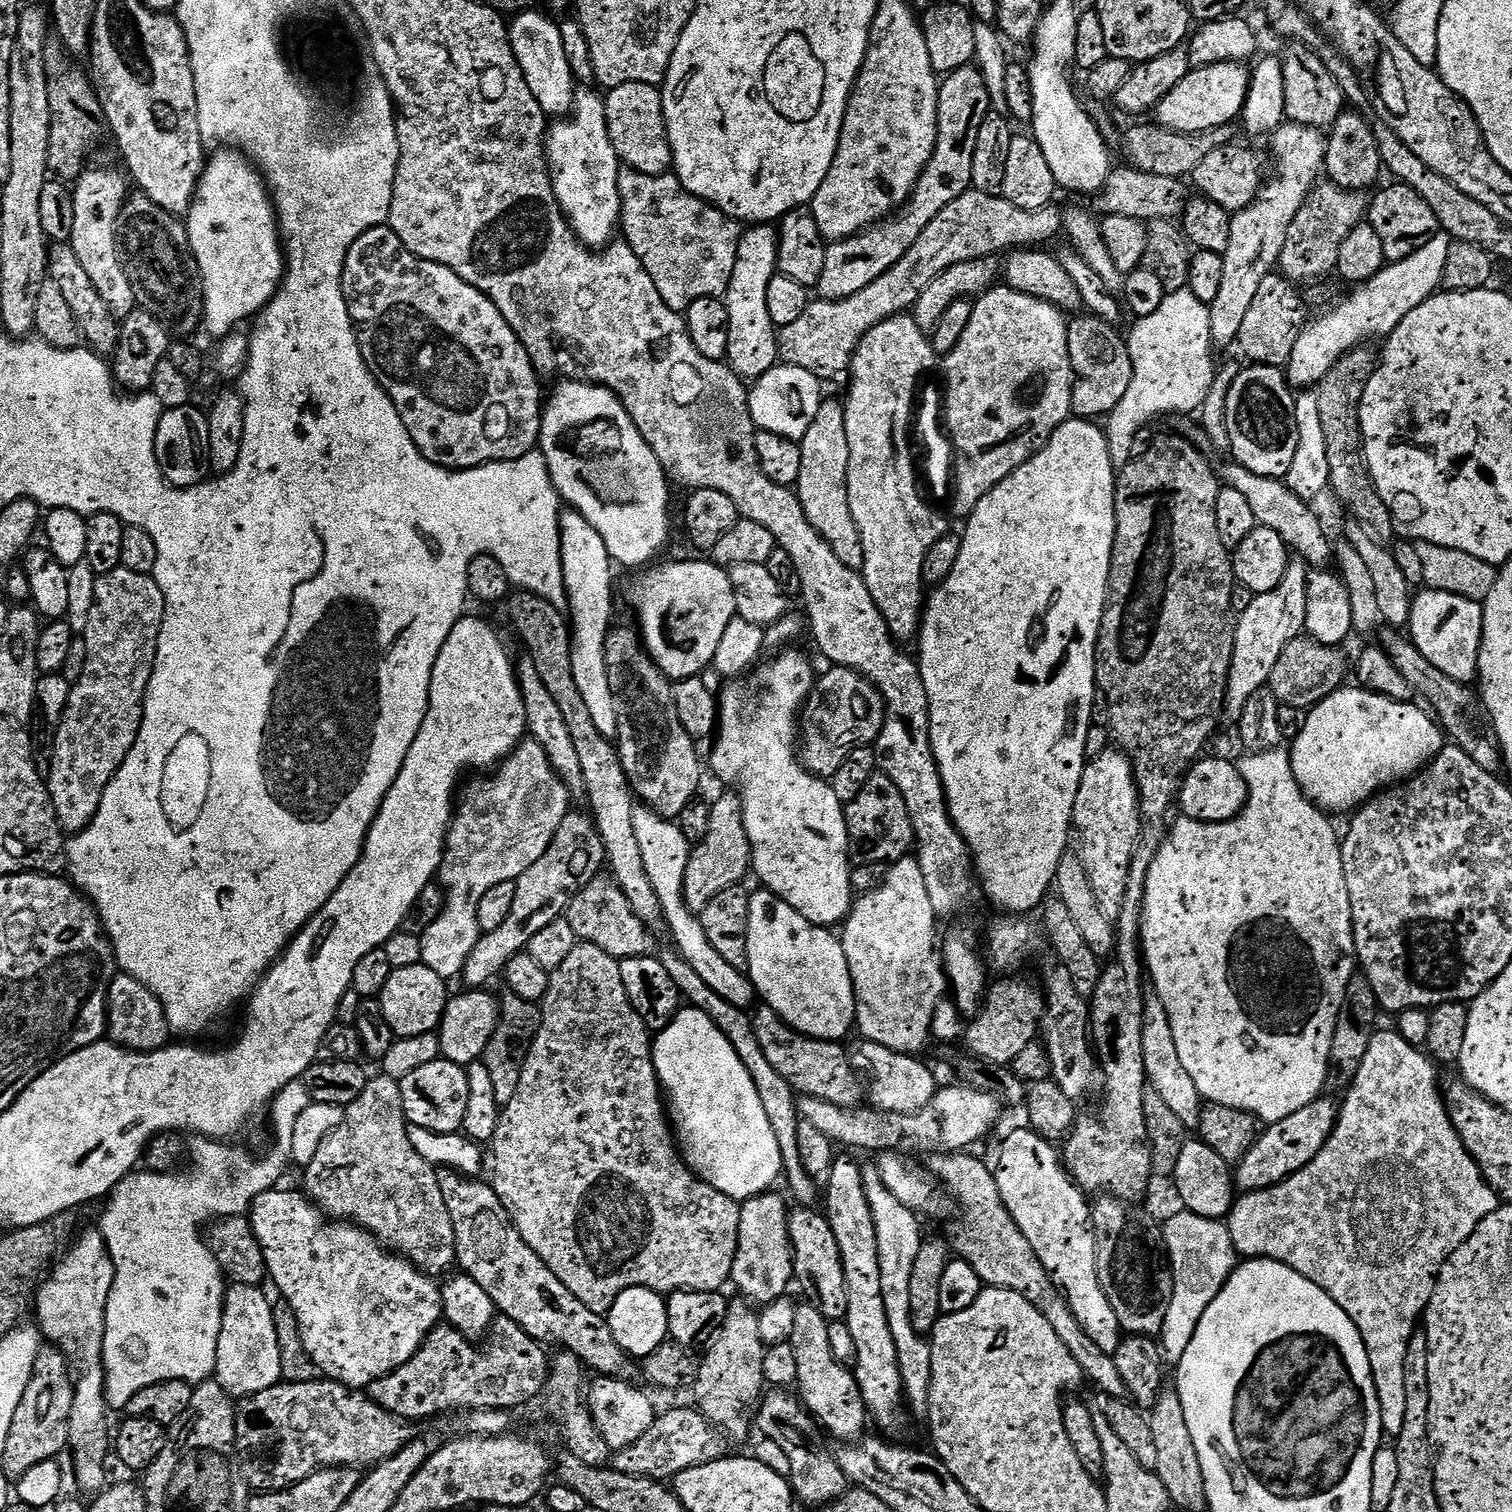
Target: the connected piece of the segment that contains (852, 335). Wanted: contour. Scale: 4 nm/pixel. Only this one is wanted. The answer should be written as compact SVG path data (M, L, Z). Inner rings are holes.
M984 190L963 192L958 198L954 198L954 202L950 202L950 206L946 206L946 210L942 210L942 214L938 214L938 218L934 218L934 222L930 222L930 226L926 226L926 230L922 230L922 234L918 234L914 246L906 250L904 257L894 266L887 268L877 280L870 282L866 290L858 290L858 294L841 300L813 299L796 321L790 322L790 326L779 329L779 359L785 364L792 364L795 368L814 374L821 382L827 382L831 376L836 376L839 372L841 375L848 370L860 339L870 329L882 323L883 320L907 313L926 290L926 286L929 286L930 282L948 268L958 266L959 263L982 259L984 256L996 256L1004 251L1007 253L1009 250L1024 250L1029 246L1044 246L1042 244L1054 239L1056 232L1058 234L1060 231L1061 209L1059 207L1049 206L1027 212L1016 209L999 195L989 194Z

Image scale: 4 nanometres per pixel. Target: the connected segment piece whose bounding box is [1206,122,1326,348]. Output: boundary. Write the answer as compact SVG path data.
M1286 122L1271 133L1270 148L1277 180L1261 185L1250 206L1233 213L1225 250L1221 253L1222 279L1213 302L1208 305L1207 326L1215 347L1226 347L1237 341L1242 321L1254 295L1279 263L1282 246L1290 222L1297 216L1322 174L1325 158L1325 139L1315 128Z

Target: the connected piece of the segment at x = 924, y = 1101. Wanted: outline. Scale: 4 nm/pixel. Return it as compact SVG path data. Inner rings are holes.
M861 1043L861 1048L857 1050L856 1056L851 1057L852 1067L856 1069L859 1079L866 1085L866 1096L870 1101L871 1107L880 1109L884 1112L893 1112L894 1114L913 1115L915 1112L923 1110L935 1095L938 1085L932 1076L932 1069L926 1063L923 1064L920 1058L912 1054L902 1052L891 1052L881 1044Z

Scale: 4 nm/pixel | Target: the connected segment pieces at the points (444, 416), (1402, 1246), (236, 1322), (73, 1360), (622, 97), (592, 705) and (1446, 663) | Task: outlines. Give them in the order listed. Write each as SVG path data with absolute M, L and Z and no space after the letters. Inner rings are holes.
M377 226L366 230L350 246L344 258L344 269L341 272L340 285L344 300L348 304L349 318L355 329L356 344L360 348L366 366L371 370L372 376L379 382L386 395L392 400L392 405L398 410L402 422L414 446L431 464L439 468L459 470L461 468L477 468L483 464L493 464L499 460L517 460L537 447L540 438L541 409L536 408L532 399L536 396L536 376L532 361L524 353L524 347L512 328L502 318L502 314L485 299L476 288L471 288L464 280L440 264L429 260L418 260L411 252L405 252L399 243L394 242L391 228Z
M1394 1030L1388 1032L1377 1031L1371 1037L1369 1048L1361 1065L1358 1066L1356 1076L1351 1080L1346 1091L1343 1093L1343 1102L1339 1105L1336 1124L1329 1134L1328 1141L1321 1147L1321 1152L1309 1162L1304 1169L1285 1178L1280 1184L1272 1188L1260 1189L1257 1192L1249 1192L1241 1195L1233 1203L1232 1209L1226 1217L1226 1225L1232 1245L1236 1252L1244 1258L1263 1258L1265 1260L1277 1260L1293 1269L1293 1271L1306 1277L1325 1292L1339 1308L1344 1310L1350 1322L1359 1330L1360 1337L1366 1348L1369 1368L1372 1371L1372 1382L1376 1387L1376 1398L1380 1407L1380 1427L1389 1437L1399 1436L1402 1430L1405 1410L1404 1394L1404 1370L1406 1367L1406 1352L1408 1350L1408 1338L1412 1331L1417 1331L1418 1321L1424 1315L1424 1309L1432 1297L1432 1291L1436 1285L1436 1277L1440 1275L1440 1268L1445 1260L1491 1212L1498 1206L1498 1198L1484 1182L1480 1174L1480 1168L1472 1162L1469 1163L1468 1172L1464 1172L1464 1160L1466 1153L1464 1144L1448 1122L1446 1109L1442 1103L1441 1089L1436 1089L1436 1072L1433 1061L1421 1049L1410 1046Z
M232 1284L224 1294L216 1355L215 1383L233 1398L253 1396L281 1383L284 1360L280 1357L280 1336L272 1317L272 1304L264 1297L263 1287L254 1284Z
M98 1230L82 1232L71 1241L67 1251L51 1265L50 1271L39 1281L34 1292L34 1312L36 1308L37 1322L35 1323L38 1325L39 1335L49 1345L55 1346L63 1353L73 1379L73 1402L67 1430L68 1448L70 1453L72 1452L73 1462L76 1463L76 1484L84 1492L99 1494L109 1483L108 1472L104 1469L108 1456L110 1460L110 1428L108 1432L110 1409L108 1401L104 1399L104 1319L106 1318L106 1302L112 1289L113 1266L104 1235Z
M623 84L607 89L605 96L608 97L602 100L602 123L608 130L608 138L621 165L642 175L663 176L667 173L670 168L670 153L664 135L664 117L660 111L660 88L655 84Z
M571 510L565 511L563 515L559 518L559 540L560 540L560 565L562 566L562 570L564 571L564 594L566 597L566 608L567 611L572 611L572 628L570 627L570 651L568 654L568 657L570 658L570 666L572 667L572 677L574 678L574 686L578 688L578 694L582 694L582 702L586 704L586 710L590 712L590 718L594 722L594 726L598 728L598 734L602 734L603 736L607 738L615 737L616 734L616 698L614 695L614 689L612 687L612 676L610 675L610 671L608 672L608 662L610 666L610 660L607 660L606 657L604 657L604 642L608 638L608 619L612 616L612 568L614 569L614 561L611 556L609 556L608 551L606 550L606 546L602 542L602 538L598 534L598 530L594 530L594 526L590 526L590 522L586 522L586 518L582 518L580 516L580 513L573 512Z
M1423 590L1412 596L1412 609L1406 625L1410 641L1430 662L1455 682L1471 685L1477 679L1476 667L1482 634L1483 605L1479 600L1467 600L1458 594Z

